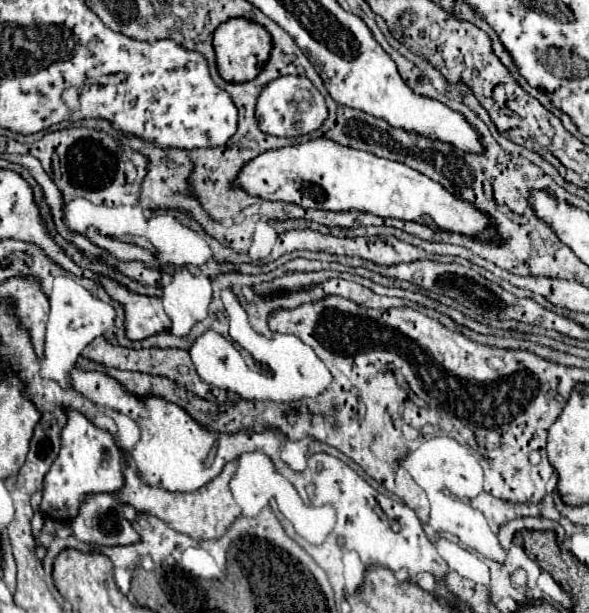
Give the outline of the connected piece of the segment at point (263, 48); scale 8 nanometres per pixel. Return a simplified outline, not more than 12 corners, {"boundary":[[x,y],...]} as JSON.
{"boundary":[[246,18],[220,24],[212,44],[226,82],[254,80],[270,34]]}

